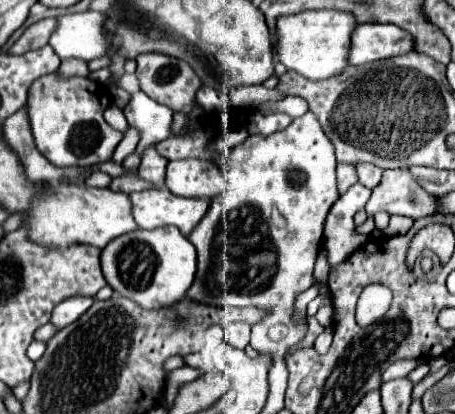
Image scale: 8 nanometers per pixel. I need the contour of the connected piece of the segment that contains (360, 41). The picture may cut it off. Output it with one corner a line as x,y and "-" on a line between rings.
359,24
351,34
349,64
363,66
411,52
411,36
393,24

